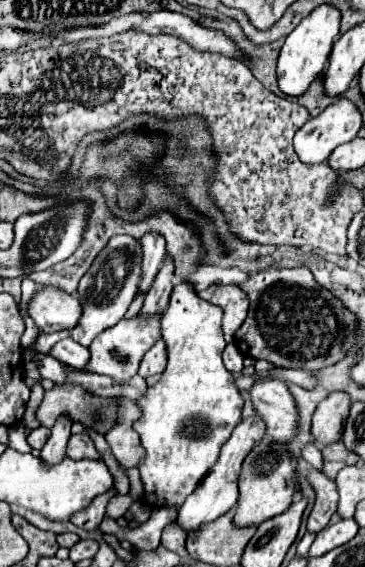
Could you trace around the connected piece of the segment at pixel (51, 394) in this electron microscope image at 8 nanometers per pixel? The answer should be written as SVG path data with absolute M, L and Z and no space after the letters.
M61 384L45 392L35 416L41 426L51 428L59 414L73 414L75 422L81 422L87 428L95 428L97 432L105 434L117 420L115 402L115 398L91 396L75 384Z

